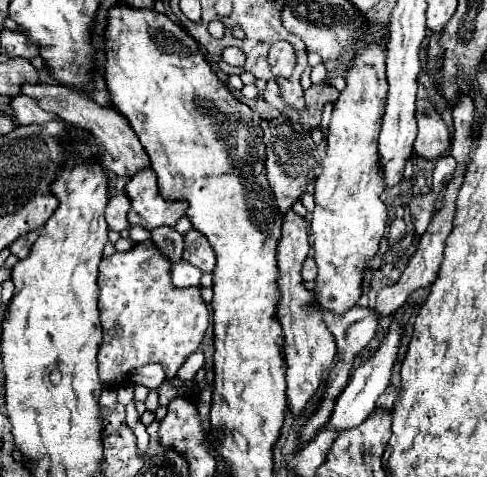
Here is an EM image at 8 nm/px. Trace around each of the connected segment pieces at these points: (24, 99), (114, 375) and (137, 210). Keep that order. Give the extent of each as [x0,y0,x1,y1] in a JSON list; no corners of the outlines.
[[11,94,41,124],[99,240,209,388],[125,170,187,230]]

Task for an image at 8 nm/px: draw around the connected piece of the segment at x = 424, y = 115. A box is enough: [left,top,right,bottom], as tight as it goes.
[413,100,451,160]

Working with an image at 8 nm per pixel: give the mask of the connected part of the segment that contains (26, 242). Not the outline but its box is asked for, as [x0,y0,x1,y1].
[9,232,37,258]

